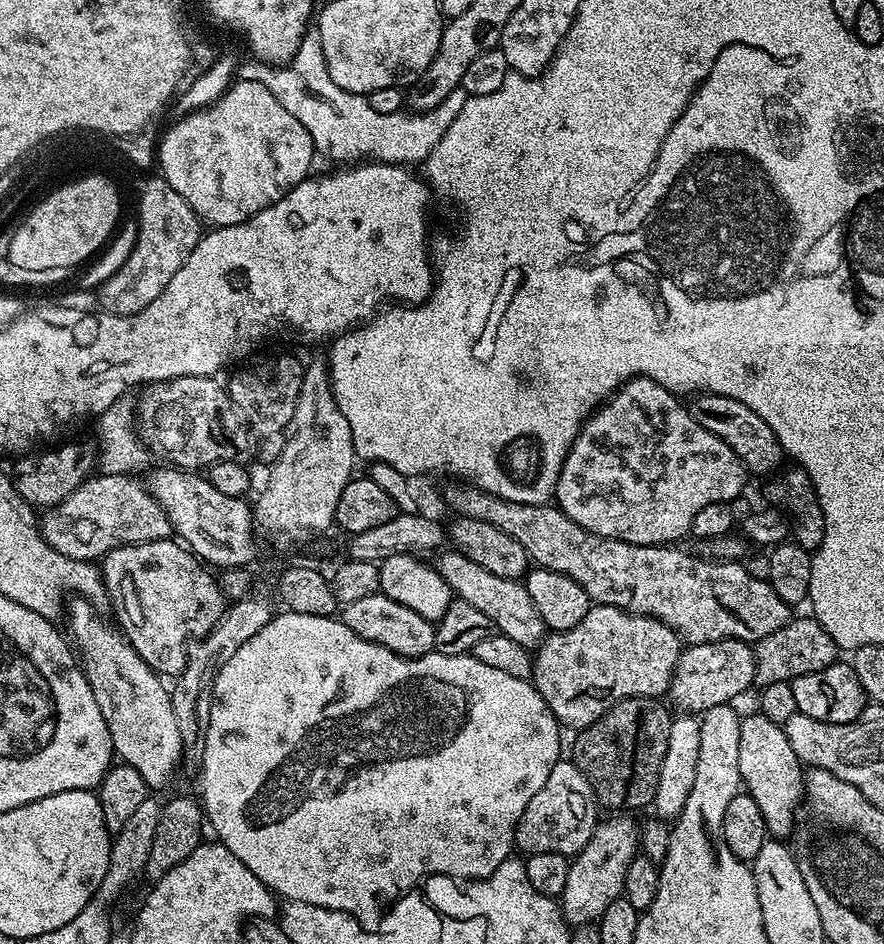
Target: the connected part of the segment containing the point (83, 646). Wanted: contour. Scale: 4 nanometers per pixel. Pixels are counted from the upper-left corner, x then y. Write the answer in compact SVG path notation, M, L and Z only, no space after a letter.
M72 598L66 604L67 631L76 635L74 648L84 676L94 690L94 702L106 718L106 730L110 730L112 751L123 763L130 765L156 790L176 772L180 755L186 752L186 738L178 730L178 718L174 718L172 694L165 681L132 649L123 631L104 624L91 600Z

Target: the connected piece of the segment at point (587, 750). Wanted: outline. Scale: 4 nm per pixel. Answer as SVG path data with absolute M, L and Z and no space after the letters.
M620 700L606 714L590 726L575 733L570 759L584 771L590 782L596 803L601 809L620 810L620 796L624 796L624 780L628 780L628 756L632 756L632 736L636 736L636 704Z

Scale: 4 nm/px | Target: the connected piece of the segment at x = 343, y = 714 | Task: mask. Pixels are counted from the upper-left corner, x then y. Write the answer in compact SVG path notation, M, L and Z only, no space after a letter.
M287 610L281 611L281 613L281 616L280 613L273 615L272 620L266 622L266 626L262 626L262 630L258 630L258 634L254 634L254 638L246 638L246 642L242 642L242 646L238 646L238 650L234 650L230 662L226 662L222 666L222 670L218 670L216 681L212 683L210 722L206 734L202 737L204 769L200 772L200 788L204 791L204 796L202 795L204 814L210 828L216 831L215 839L219 843L225 844L230 850L230 854L234 854L234 858L238 858L238 862L245 864L266 887L272 889L277 897L283 898L285 901L306 902L310 906L318 906L319 908L336 909L339 912L356 912L357 919L365 920L368 923L374 922L380 904L384 904L389 896L397 896L397 892L401 892L401 888L408 888L408 884L412 884L412 880L416 880L416 876L420 876L420 872L460 872L460 876L484 876L484 872L492 872L492 868L496 868L496 864L500 864L500 856L504 856L504 852L514 852L516 827L526 810L526 806L530 806L530 798L534 798L534 794L538 794L538 790L542 790L546 778L550 778L550 770L554 770L554 766L562 758L562 752L560 752L562 725L538 694L536 685L527 680L510 678L510 674L502 674L502 670L493 670L490 666L486 666L486 662L478 662L471 654L447 656L433 650L424 656L407 660L405 656L399 656L386 650L386 646L378 646L374 642L366 642L366 638L358 638L358 634L354 634L354 630L347 628L343 619L298 614Z

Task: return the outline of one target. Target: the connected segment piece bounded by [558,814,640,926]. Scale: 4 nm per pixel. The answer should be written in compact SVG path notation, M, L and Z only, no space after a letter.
M616 814L613 820L597 823L590 842L569 863L566 874L566 886L560 891L558 903L569 925L593 923L610 906L610 902L624 895L626 870L638 854L640 833L637 825L627 820L627 815Z

